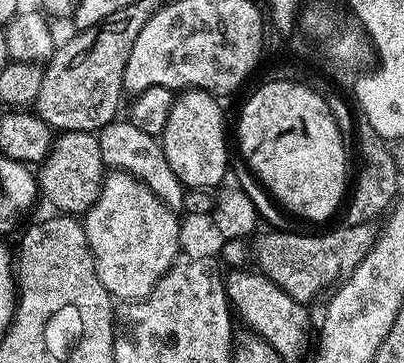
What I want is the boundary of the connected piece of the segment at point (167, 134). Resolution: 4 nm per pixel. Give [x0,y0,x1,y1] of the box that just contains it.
[161,88,229,190]

